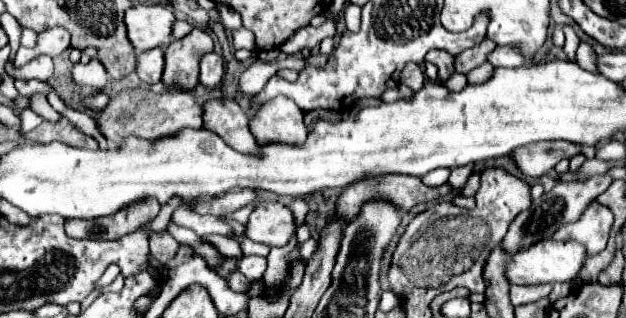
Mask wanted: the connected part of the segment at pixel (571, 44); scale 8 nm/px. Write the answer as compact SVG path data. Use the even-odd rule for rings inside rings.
M563 25L563 31L565 31L565 53L567 53L567 57L573 61L573 57L575 57L575 49L577 49L577 45L579 45L579 37L577 37L577 33L573 31L573 27L571 25Z

